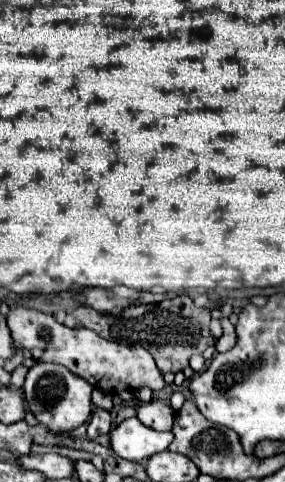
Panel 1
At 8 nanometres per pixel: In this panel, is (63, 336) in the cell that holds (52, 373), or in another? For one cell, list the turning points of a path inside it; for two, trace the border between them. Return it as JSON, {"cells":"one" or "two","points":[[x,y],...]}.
{"cells":"two","points":[[37,361],[65,366],[72,374],[83,378],[93,387]]}

